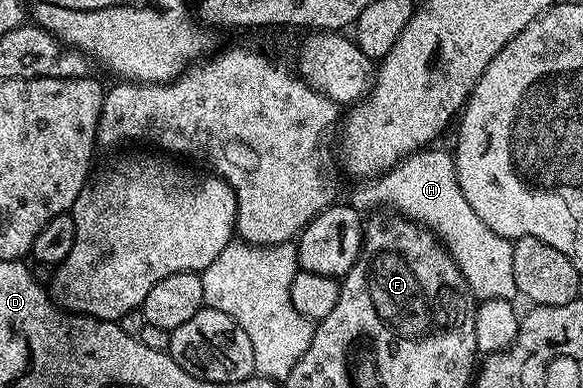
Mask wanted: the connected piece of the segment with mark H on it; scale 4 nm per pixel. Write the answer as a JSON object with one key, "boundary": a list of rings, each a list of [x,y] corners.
{"boundary":[[[436,147],[424,148],[401,160],[384,175],[359,185],[348,204],[357,210],[367,207],[386,207],[404,215],[413,222],[429,228],[442,241],[467,281],[469,290],[478,300],[514,300],[517,294],[512,242],[501,238],[478,217],[475,209],[459,189],[457,164],[454,156]]]}

